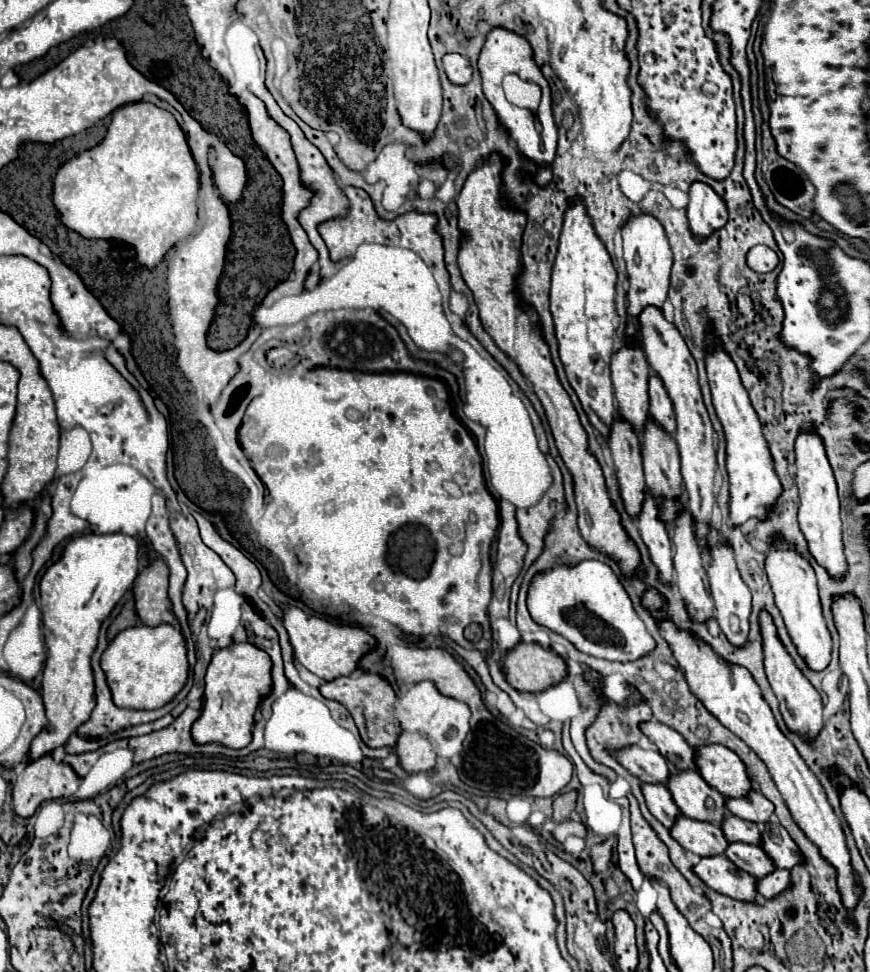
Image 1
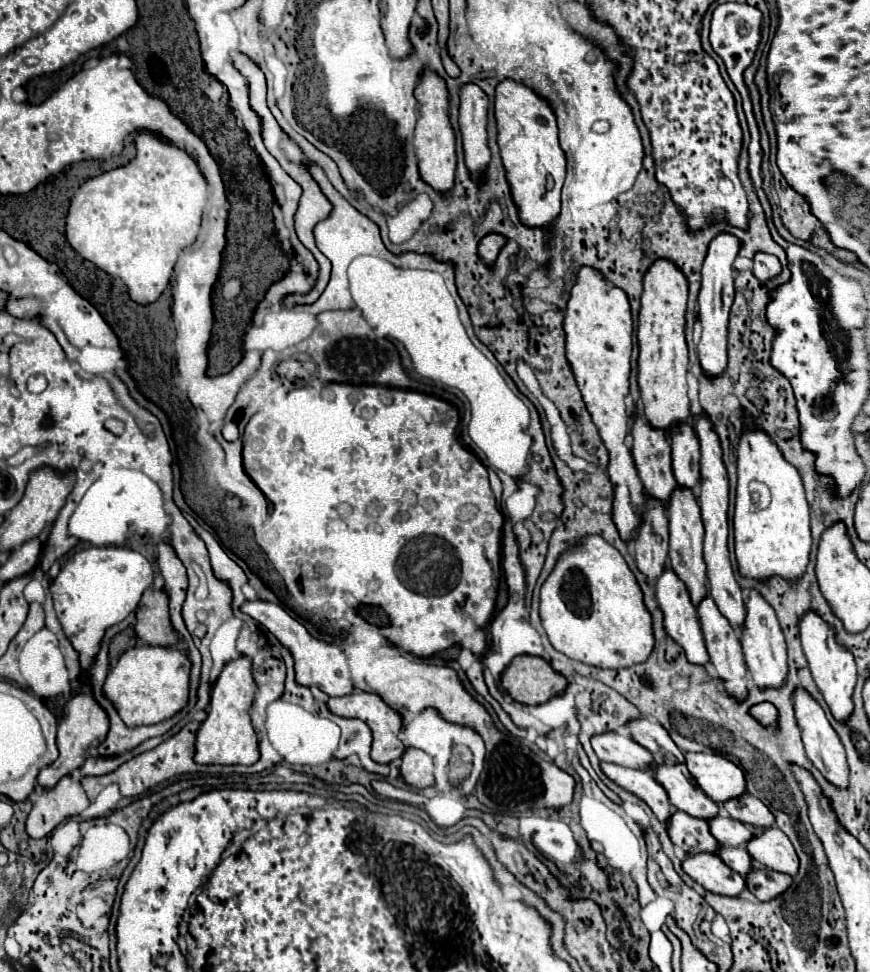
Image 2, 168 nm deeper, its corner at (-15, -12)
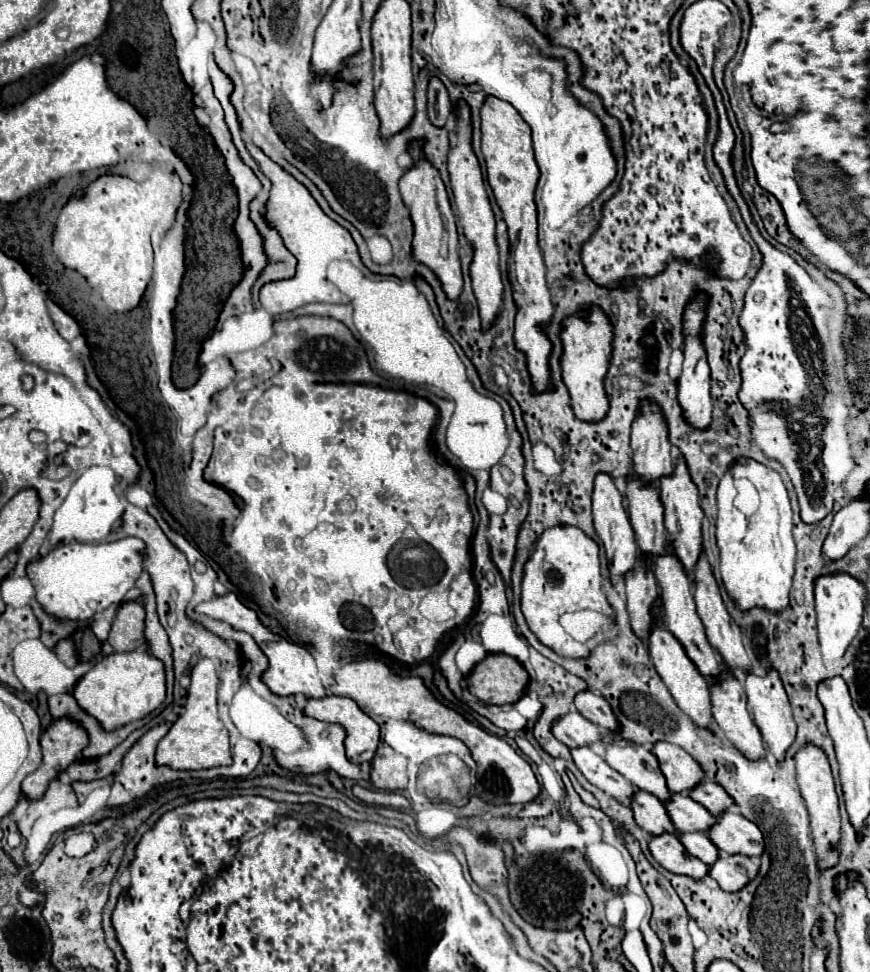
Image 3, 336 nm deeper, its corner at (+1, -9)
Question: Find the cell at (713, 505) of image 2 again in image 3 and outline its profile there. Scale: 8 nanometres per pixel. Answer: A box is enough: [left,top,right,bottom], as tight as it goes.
[694,551,752,671]

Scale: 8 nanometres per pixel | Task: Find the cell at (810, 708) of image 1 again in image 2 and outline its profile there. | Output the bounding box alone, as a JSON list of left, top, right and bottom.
[794,688,848,788]

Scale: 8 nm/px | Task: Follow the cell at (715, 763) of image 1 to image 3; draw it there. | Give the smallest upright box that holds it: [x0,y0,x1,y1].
[652,741,706,793]

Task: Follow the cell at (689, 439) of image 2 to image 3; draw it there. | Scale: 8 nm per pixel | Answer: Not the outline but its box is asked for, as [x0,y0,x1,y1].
[660,455,702,573]

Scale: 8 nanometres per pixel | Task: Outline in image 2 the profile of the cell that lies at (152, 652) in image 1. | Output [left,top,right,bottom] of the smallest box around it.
[104,646,190,726]

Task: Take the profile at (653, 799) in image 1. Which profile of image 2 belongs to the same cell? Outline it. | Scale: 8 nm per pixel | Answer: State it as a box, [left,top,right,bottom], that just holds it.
[600,762,670,822]

